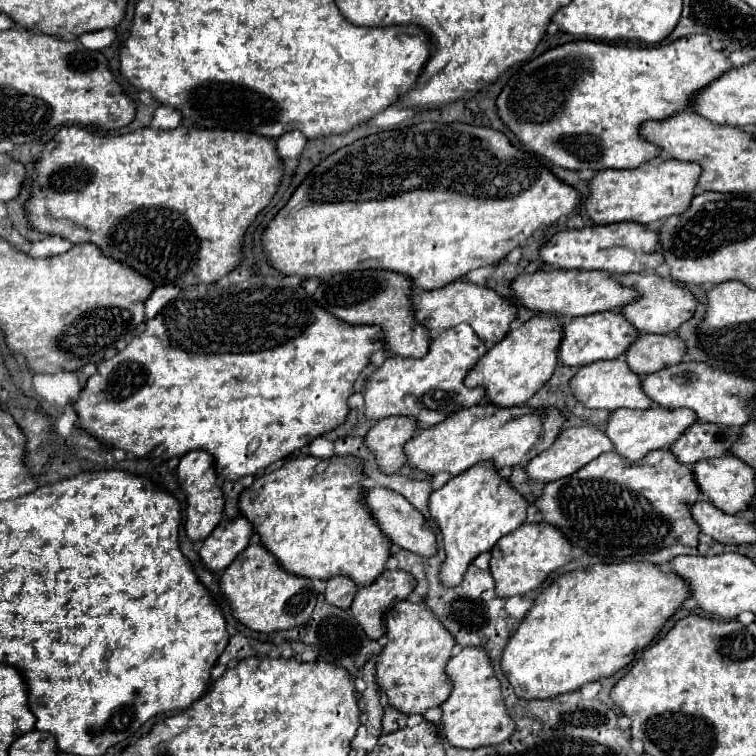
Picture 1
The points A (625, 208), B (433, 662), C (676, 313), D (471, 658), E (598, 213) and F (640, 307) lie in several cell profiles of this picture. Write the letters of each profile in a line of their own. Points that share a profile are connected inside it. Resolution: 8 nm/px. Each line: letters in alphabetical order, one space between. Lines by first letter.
A E
B
C F
D

